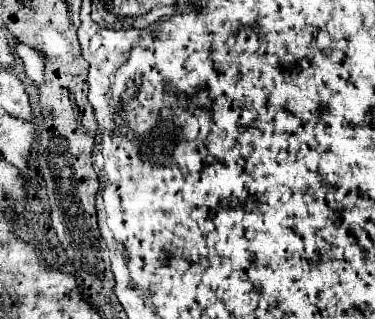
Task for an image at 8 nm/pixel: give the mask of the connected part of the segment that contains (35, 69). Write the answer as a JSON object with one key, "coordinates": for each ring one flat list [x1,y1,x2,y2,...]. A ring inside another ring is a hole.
{"coordinates":[[18,44,16,46,16,56,24,62,26,68,26,76,36,84,42,86,44,84,44,68,46,68,46,56,26,44]]}

